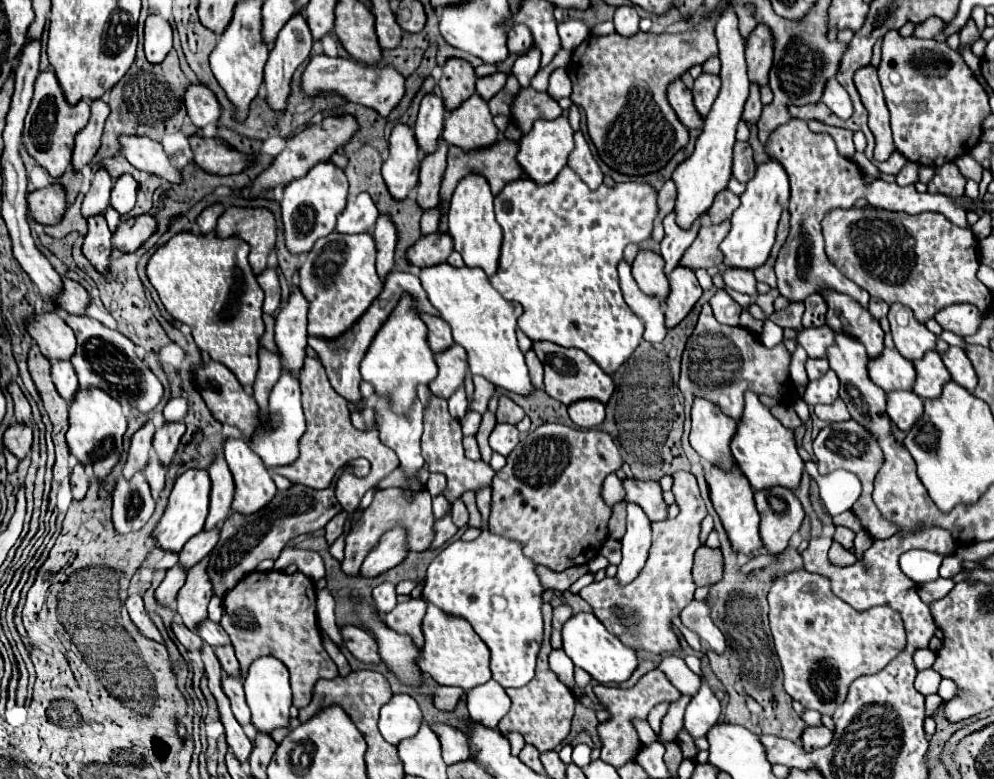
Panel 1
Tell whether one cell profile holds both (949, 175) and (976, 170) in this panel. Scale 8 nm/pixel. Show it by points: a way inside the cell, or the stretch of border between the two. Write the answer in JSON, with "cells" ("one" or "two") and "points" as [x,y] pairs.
{"cells":"two","points":[[955,162],[955,164],[959,167],[960,173],[962,173],[962,175],[964,175],[964,177],[966,177],[967,180]]}

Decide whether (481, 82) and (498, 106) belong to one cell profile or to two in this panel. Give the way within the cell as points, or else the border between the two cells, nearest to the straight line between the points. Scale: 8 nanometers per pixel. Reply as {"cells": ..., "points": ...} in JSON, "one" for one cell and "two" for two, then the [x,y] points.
{"cells":"two","points":[[488,102],[490,101],[490,99],[492,99],[492,97],[495,97],[506,86],[508,74]]}

